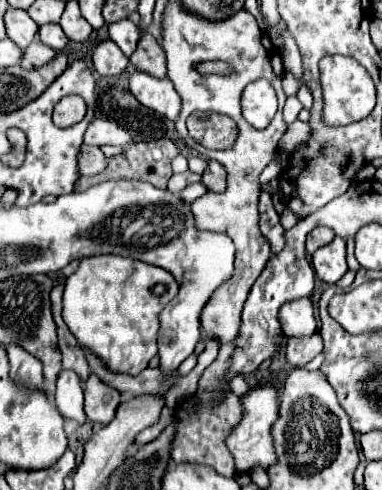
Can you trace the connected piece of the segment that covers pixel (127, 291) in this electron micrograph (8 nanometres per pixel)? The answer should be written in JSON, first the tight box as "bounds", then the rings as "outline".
{"bounds":[62,255,178,375],"outline":[[[94,255],[82,259],[80,267],[66,279],[62,313],[66,325],[70,325],[70,331],[78,339],[80,347],[90,349],[112,371],[136,375],[142,369],[146,369],[148,361],[156,355],[158,329],[160,329],[158,315],[176,295],[178,295],[178,283],[174,281],[174,275],[170,275],[170,271],[162,267],[134,261],[120,255]]]}

